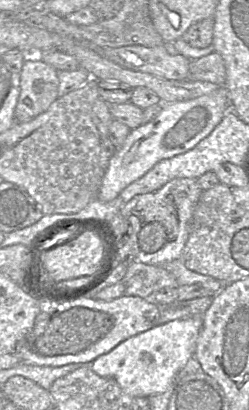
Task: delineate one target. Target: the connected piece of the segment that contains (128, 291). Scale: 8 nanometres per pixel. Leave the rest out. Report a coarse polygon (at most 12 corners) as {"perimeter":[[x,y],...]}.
{"perimeter":[[135,262],[122,279],[126,296],[149,298],[179,285],[160,266]]}

